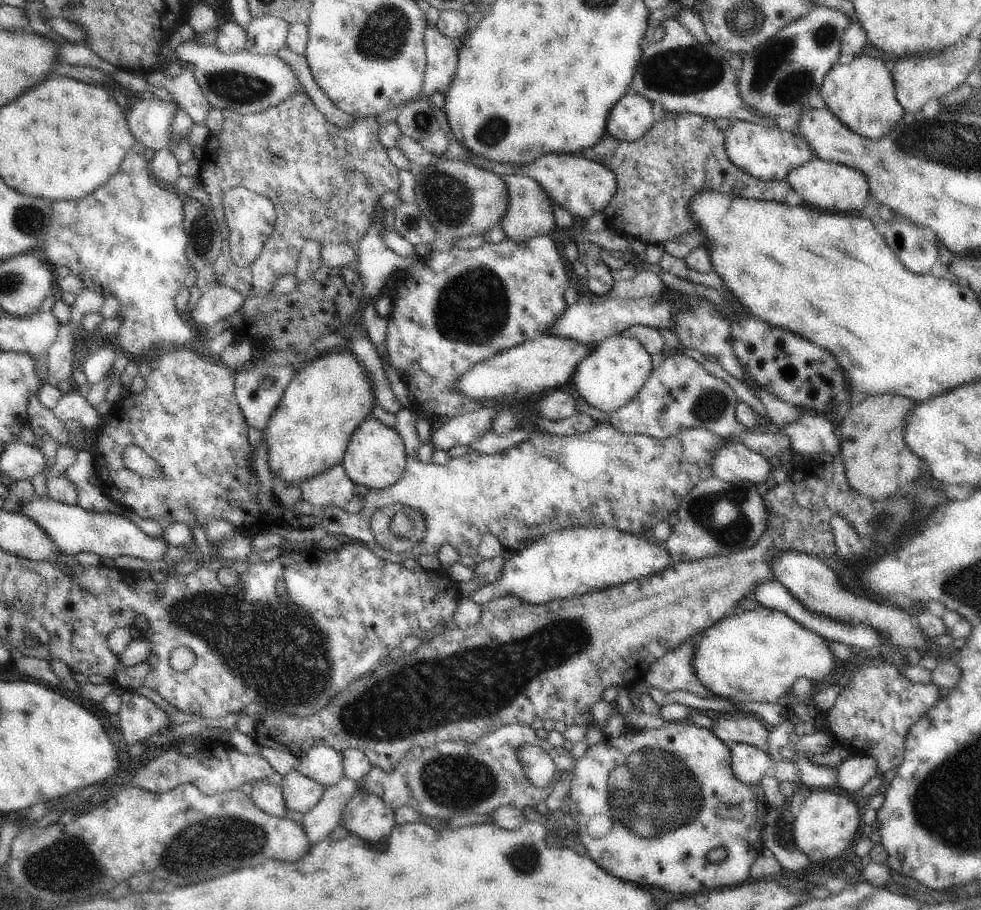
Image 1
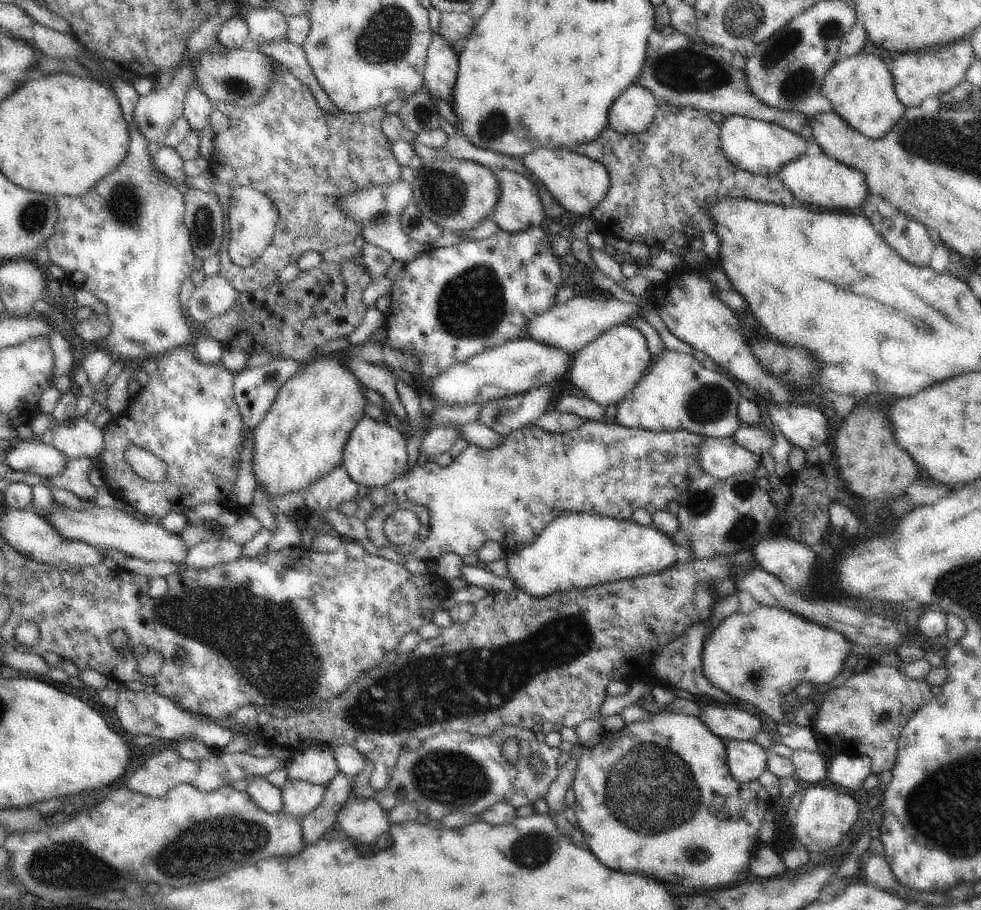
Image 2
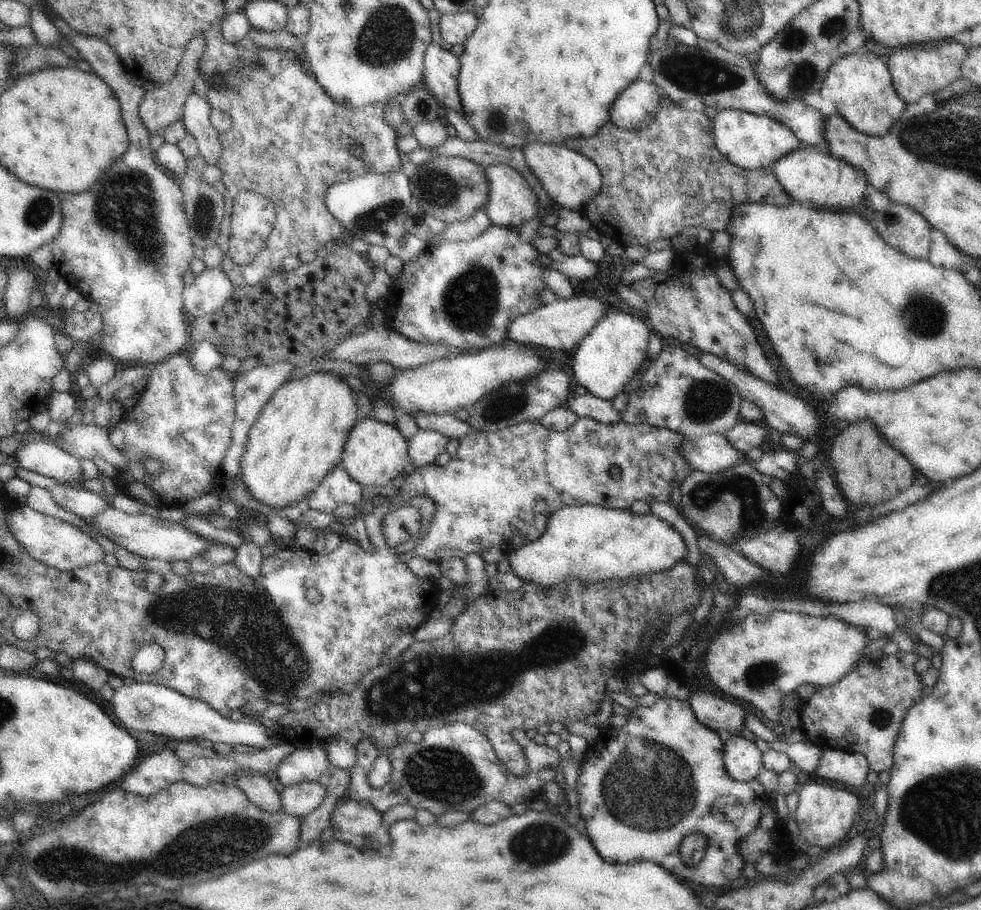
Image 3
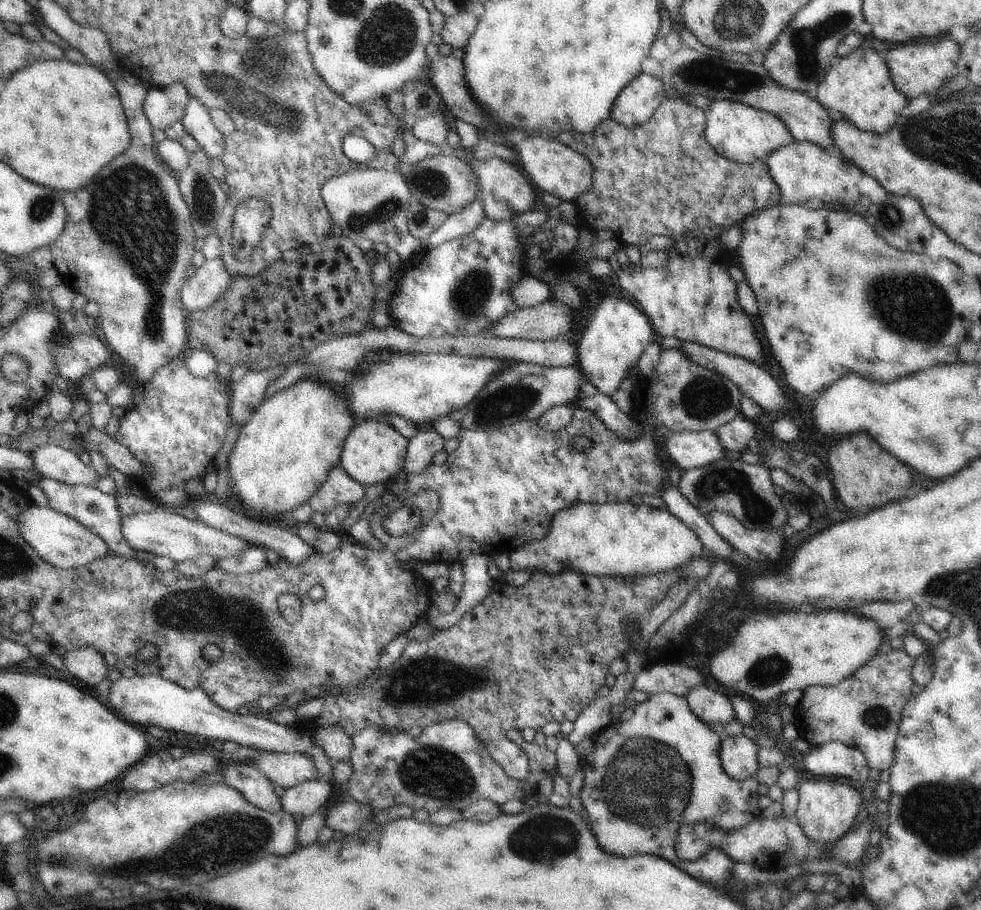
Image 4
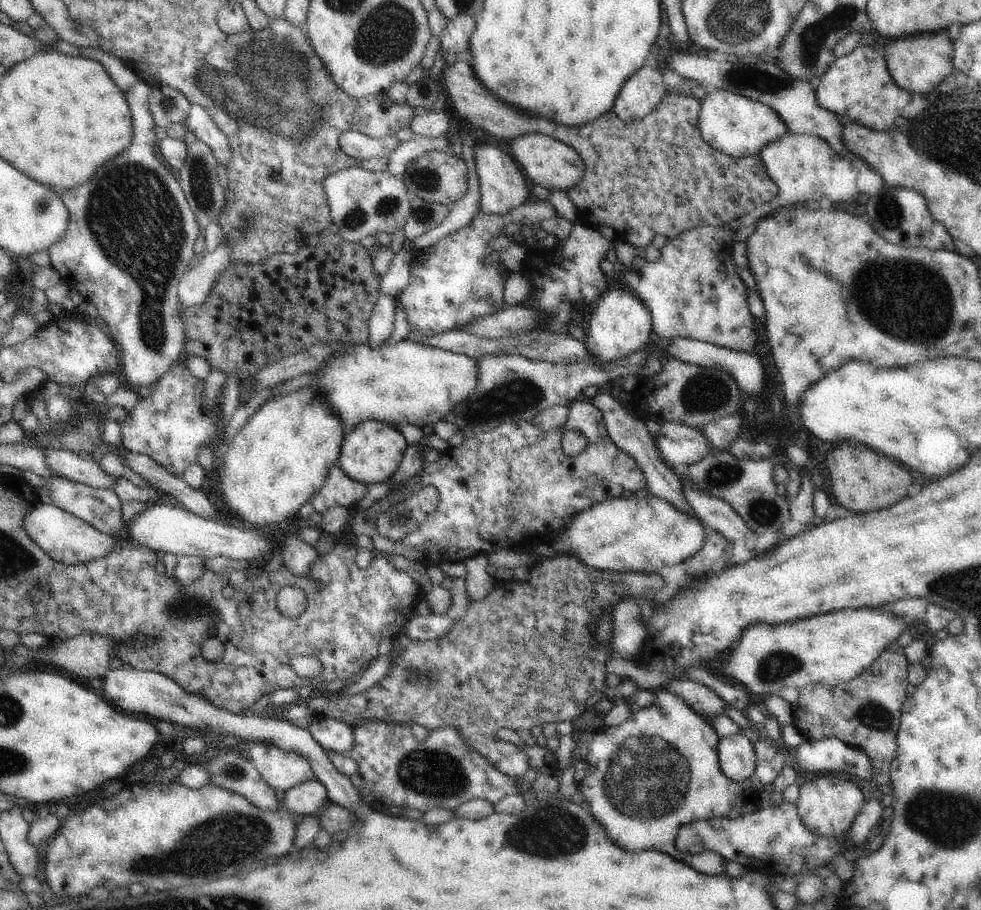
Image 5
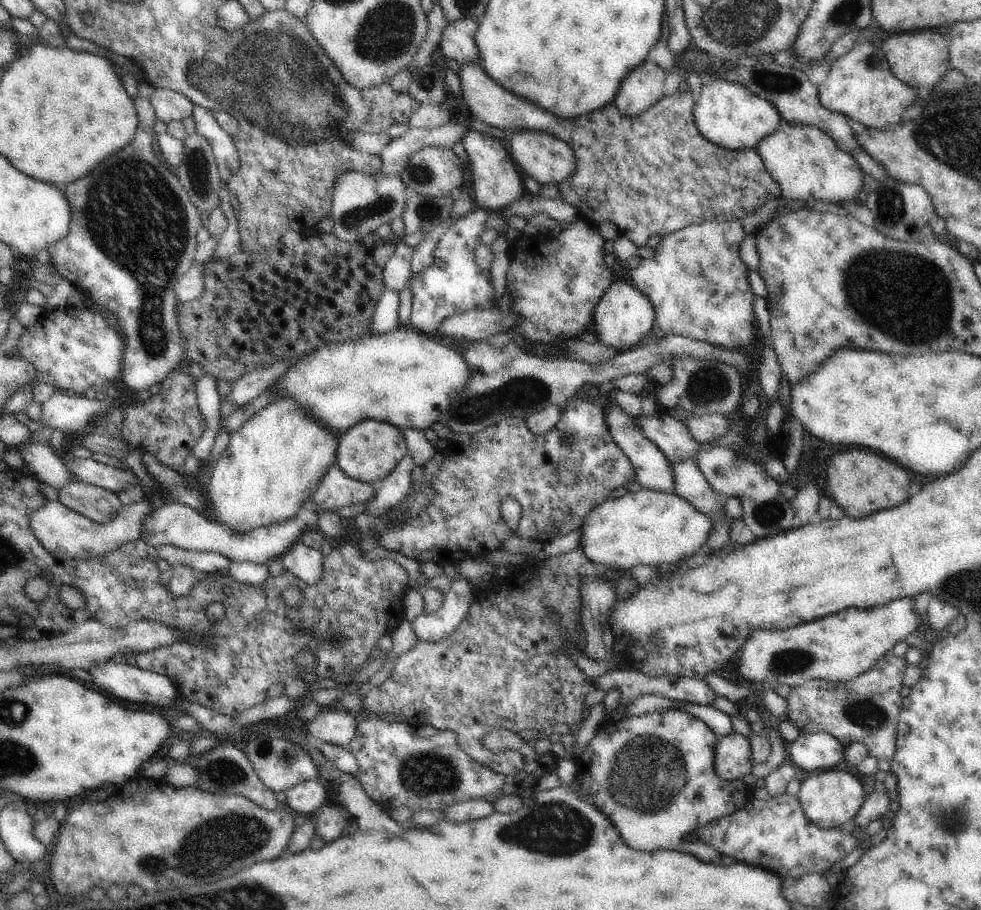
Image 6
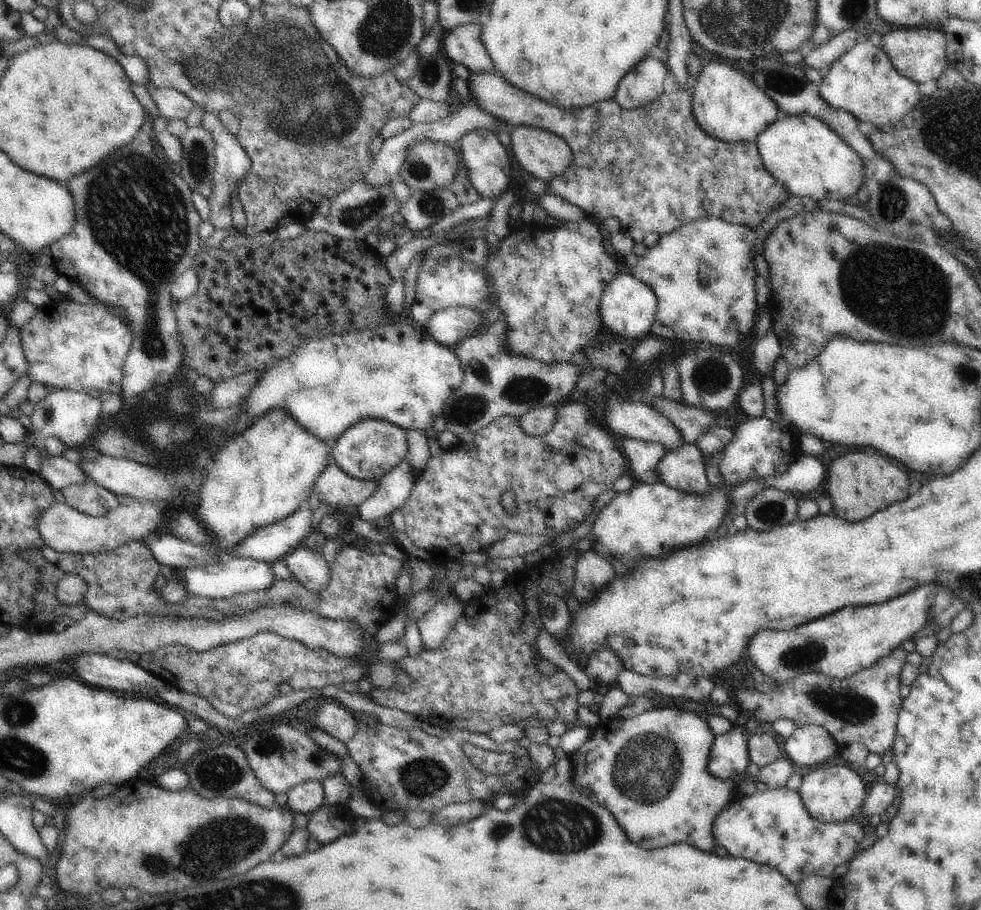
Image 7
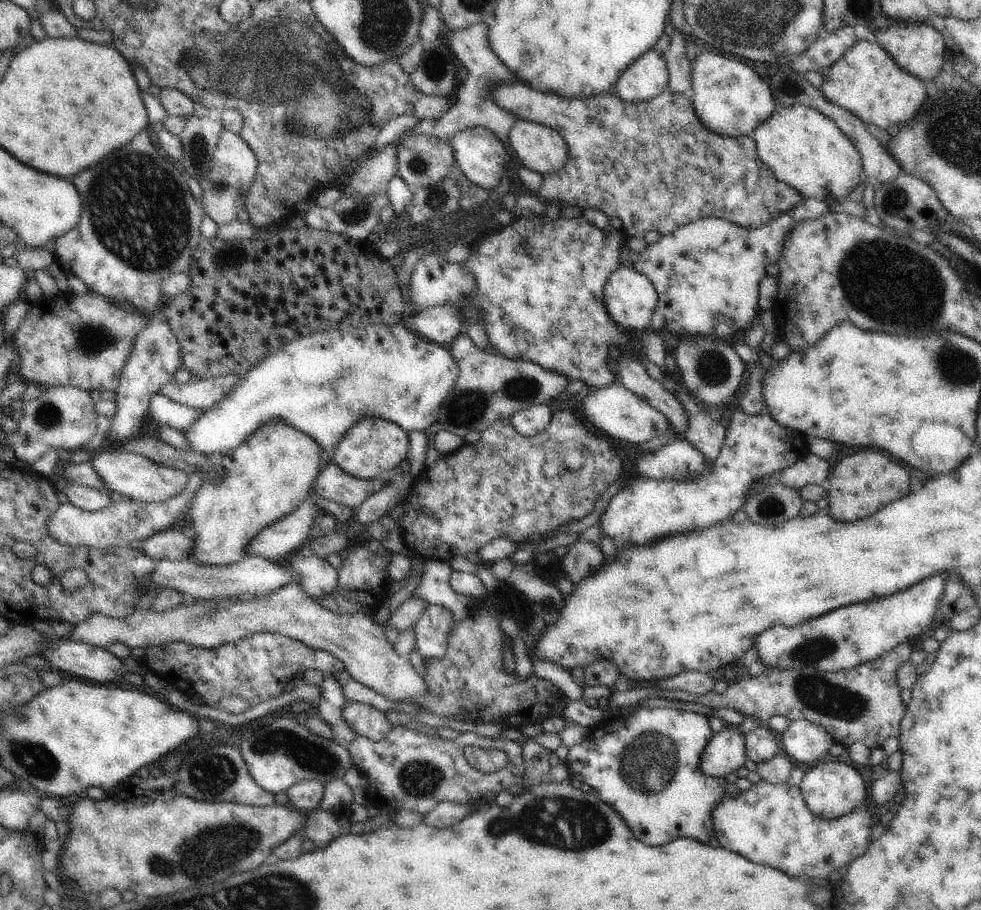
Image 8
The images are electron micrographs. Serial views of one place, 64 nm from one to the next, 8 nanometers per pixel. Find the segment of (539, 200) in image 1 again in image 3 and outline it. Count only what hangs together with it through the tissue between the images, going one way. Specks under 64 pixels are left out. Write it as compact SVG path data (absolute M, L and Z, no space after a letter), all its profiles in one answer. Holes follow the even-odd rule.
M505 164L486 166L488 204L485 212L496 226L516 228L538 218L539 198L523 176Z

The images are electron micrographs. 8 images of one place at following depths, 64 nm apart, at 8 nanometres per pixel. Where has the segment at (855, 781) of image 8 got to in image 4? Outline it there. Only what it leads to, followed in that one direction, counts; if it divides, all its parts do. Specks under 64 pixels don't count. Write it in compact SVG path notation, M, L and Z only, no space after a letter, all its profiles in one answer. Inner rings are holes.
M808 780L797 785L799 803L796 810L798 824L802 826L804 834L817 845L827 845L828 848L835 845L850 829L853 828L854 820L862 806L862 796L858 790L840 784L838 780Z

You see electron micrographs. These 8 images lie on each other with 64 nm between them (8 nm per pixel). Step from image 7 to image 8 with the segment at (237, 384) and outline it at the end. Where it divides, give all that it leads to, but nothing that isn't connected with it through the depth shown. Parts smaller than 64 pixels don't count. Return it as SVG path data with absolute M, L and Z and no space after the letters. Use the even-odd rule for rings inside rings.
M227 375L216 379L200 379L191 376L185 384L172 380L161 389L160 394L188 407L206 409L224 399L225 394L240 383L242 377Z

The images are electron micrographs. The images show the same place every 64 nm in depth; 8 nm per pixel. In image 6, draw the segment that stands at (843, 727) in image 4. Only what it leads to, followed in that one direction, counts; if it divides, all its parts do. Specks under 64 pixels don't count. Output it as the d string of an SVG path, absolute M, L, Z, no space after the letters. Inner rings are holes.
M888 651L870 669L848 682L807 680L806 684L798 685L798 688L792 687L792 692L787 698L787 720L803 733L827 732L836 737L844 747L854 743L865 744L868 747L868 754L872 758L878 762L891 763L896 752L898 719L904 699L900 693L904 687L906 667L907 660L904 657L896 656L892 651Z

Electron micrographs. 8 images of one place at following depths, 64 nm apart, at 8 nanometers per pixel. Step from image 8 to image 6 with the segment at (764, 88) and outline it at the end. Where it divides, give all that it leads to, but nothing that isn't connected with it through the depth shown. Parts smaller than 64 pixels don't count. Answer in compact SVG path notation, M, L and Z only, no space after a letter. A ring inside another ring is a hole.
M715 75L703 79L700 96L694 107L694 118L697 129L704 140L732 152L758 150L758 145L766 136L772 136L780 128L781 116L774 104L748 92L748 88L740 84L732 84Z

